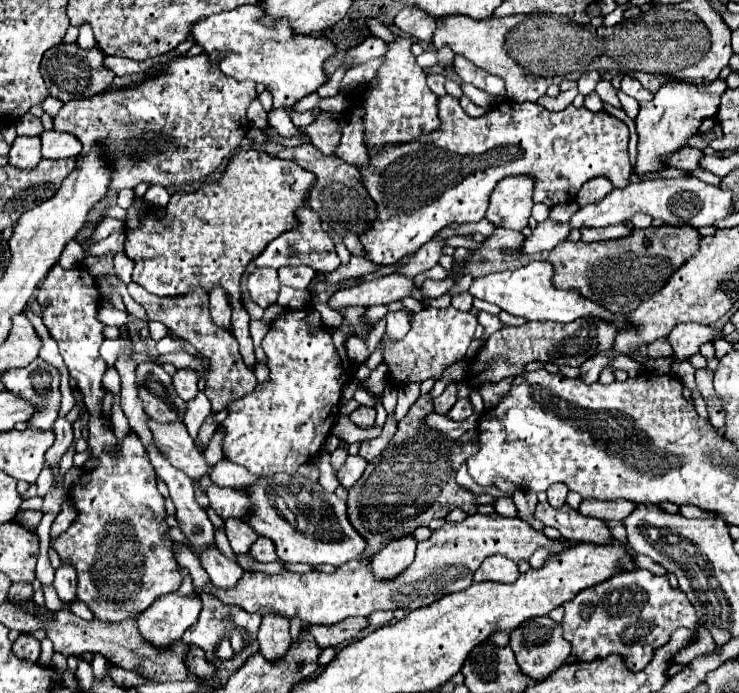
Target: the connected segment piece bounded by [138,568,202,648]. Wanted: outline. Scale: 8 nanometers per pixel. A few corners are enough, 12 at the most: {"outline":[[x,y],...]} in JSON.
{"outline":[[186,568],[182,586],[138,616],[140,634],[164,648],[198,620]]}

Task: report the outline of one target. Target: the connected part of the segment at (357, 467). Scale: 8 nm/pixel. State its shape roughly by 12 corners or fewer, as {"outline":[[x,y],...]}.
{"outline":[[348,456],[336,478],[344,488],[352,488],[362,476],[366,460]]}

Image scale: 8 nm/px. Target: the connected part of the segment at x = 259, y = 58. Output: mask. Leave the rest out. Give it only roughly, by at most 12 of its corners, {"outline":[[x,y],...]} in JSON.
{"outline":[[262,6],[202,18],[192,36],[226,76],[292,108],[328,82],[336,48],[260,24]]}

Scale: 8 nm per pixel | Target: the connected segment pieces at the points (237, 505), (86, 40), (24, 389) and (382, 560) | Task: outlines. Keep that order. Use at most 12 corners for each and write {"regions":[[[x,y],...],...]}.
{"regions":[[[212,484],[210,506],[224,520],[252,510],[244,490]],[[82,24],[76,42],[80,48],[94,48],[90,24]],[[36,358],[4,372],[12,394],[38,406],[28,426],[52,428],[60,410],[60,372]],[[414,534],[392,540],[372,558],[374,576],[392,580],[414,560]]]}

